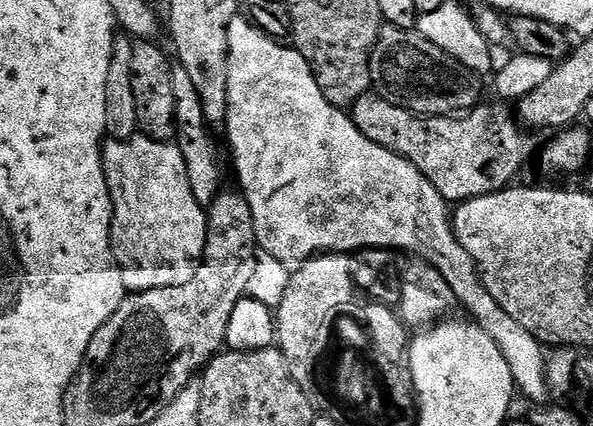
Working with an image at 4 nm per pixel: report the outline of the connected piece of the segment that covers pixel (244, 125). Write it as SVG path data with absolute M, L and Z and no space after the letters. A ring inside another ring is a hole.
M243 16L233 18L228 29L228 121L226 131L228 130L228 142L232 145L232 162L236 165L236 178L240 181L241 186L239 189L250 204L257 247L263 253L274 256L274 260L278 260L278 264L285 266L289 272L298 269L301 264L315 258L317 254L355 252L369 248L387 248L397 252L409 250L409 255L424 259L442 272L442 280L446 280L446 284L450 284L457 303L461 307L465 306L472 313L469 314L471 321L480 326L482 332L486 332L486 336L490 336L490 340L494 340L494 344L498 344L498 348L502 348L502 356L506 356L506 364L510 364L510 372L516 381L517 391L521 395L524 393L532 401L532 404L547 403L550 391L548 389L548 360L545 347L534 335L526 332L526 328L522 328L522 324L518 324L518 320L513 320L506 312L506 308L502 308L502 304L498 304L498 300L494 300L494 296L490 296L490 292L486 292L470 252L466 252L466 248L462 248L462 244L458 244L456 234L452 230L449 202L441 196L438 188L434 188L434 184L430 184L430 180L426 180L426 176L422 176L422 172L418 172L418 168L414 168L414 164L410 164L410 160L406 160L402 156L374 144L374 140L362 136L362 132L358 132L358 128L352 123L351 117L343 109L329 104L326 96L322 96L322 88L318 88L316 77L312 75L312 69L306 59L291 45L284 45L288 44L281 44L277 39L266 37Z

